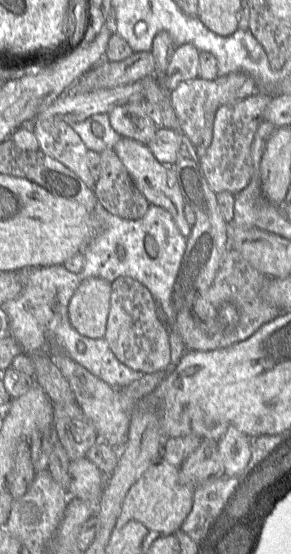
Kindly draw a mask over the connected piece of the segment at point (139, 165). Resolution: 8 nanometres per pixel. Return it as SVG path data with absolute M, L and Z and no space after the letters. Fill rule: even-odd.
M122 137L113 147L113 150L125 166L136 187L145 196L151 205L159 206L167 210L180 232L188 238L191 226L185 219L185 201L182 197L173 166L160 163L149 147L136 140Z

